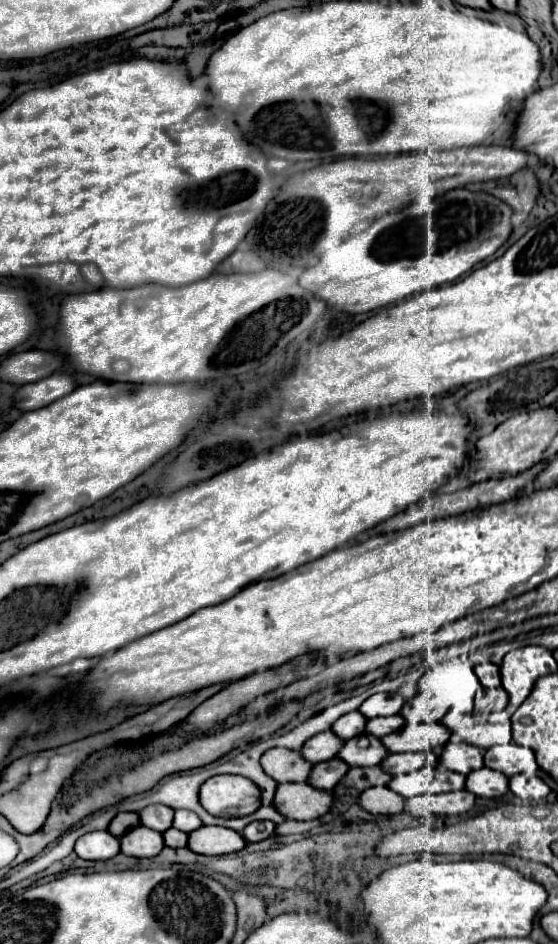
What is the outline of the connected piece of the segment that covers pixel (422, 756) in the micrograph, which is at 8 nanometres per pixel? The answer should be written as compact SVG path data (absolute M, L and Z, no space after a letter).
M388 753L386 759L380 763L382 769L390 775L402 775L426 765L436 765L436 757L428 753Z

